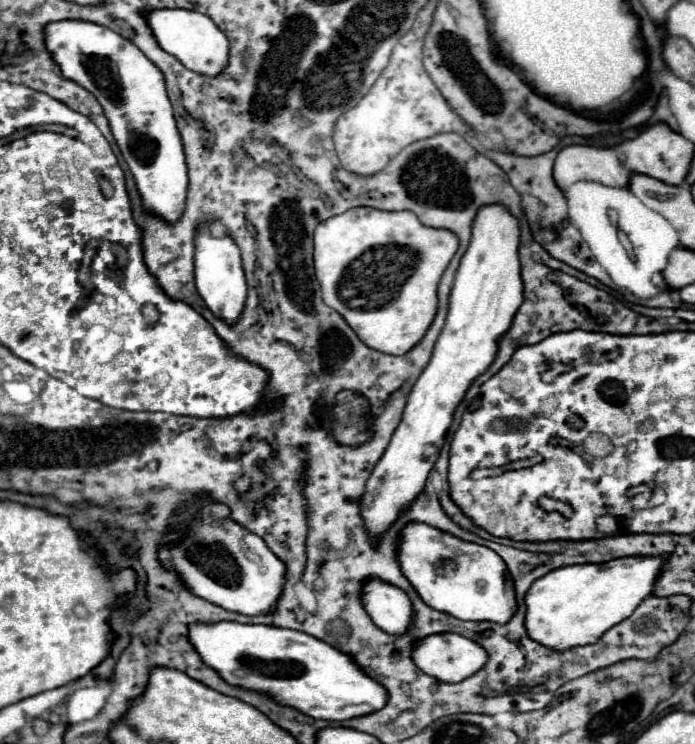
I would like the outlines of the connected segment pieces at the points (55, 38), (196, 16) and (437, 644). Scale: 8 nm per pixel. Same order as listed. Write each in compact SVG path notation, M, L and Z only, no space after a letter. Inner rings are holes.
M84 20L50 22L44 26L44 36L46 50L60 66L62 76L92 92L102 104L112 136L116 138L118 148L134 176L142 210L162 218L164 222L178 222L186 206L188 174L182 140L176 130L162 72L130 40L100 24ZM82 54L88 56L90 62L82 64ZM90 72L98 72L98 80L96 74Z
M160 8L160 10L144 12L144 18L158 46L168 54L172 54L174 58L178 58L188 70L206 76L216 76L226 66L228 38L206 14L200 14L196 10L184 10L184 8Z
M432 634L432 636L426 636L418 642L414 642L414 646L410 650L410 658L422 672L438 678L440 682L460 682L460 680L472 676L474 672L478 672L484 666L488 656L482 646L478 646L476 642L472 642L460 634Z

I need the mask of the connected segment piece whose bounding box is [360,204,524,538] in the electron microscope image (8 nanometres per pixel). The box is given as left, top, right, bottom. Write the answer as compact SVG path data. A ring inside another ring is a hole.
M480 206L472 222L472 240L460 260L456 280L450 292L450 308L446 326L436 342L432 360L416 380L400 426L396 428L384 456L376 464L366 482L366 492L360 500L364 526L370 538L378 538L390 528L398 514L420 494L426 476L432 470L438 452L444 444L452 414L464 392L486 368L496 354L498 338L510 328L510 322L520 308L522 280L518 262L520 224L506 206Z

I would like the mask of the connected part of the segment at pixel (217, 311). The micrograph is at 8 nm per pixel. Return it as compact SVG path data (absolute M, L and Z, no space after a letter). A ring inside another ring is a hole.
M202 224L196 232L196 290L208 310L216 316L222 318L228 326L234 326L242 318L242 310L246 304L246 280L244 280L244 270L240 262L240 250L232 242L230 236L212 236L210 224Z

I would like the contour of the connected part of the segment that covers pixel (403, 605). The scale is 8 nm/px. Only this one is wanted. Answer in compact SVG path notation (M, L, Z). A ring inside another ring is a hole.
M374 578L374 582L366 582L366 590L362 590L362 604L370 614L372 622L390 634L402 634L412 620L412 604L406 592L390 586L388 582L378 582L378 578Z

